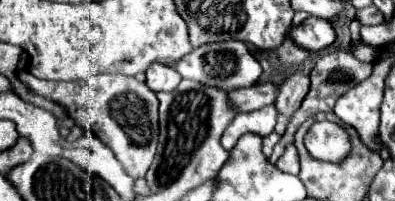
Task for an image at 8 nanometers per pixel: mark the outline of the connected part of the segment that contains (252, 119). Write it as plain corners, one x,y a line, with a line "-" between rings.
266,105
264,109
258,109
258,111
246,113
246,115
240,113
226,127
226,131
222,135
222,147
226,151
230,151
244,133
254,133
254,135
266,137
266,135
270,135
274,131
274,125
276,125
276,109
274,109
274,105

